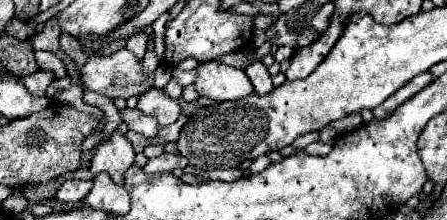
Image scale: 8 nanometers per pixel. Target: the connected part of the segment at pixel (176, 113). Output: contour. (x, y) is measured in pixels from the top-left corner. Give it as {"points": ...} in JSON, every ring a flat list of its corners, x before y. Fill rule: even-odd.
{"points":[[152,87,144,95,140,95,138,105,140,111,158,119,160,125,172,125,180,117,180,105,176,99,168,97,164,89]]}

